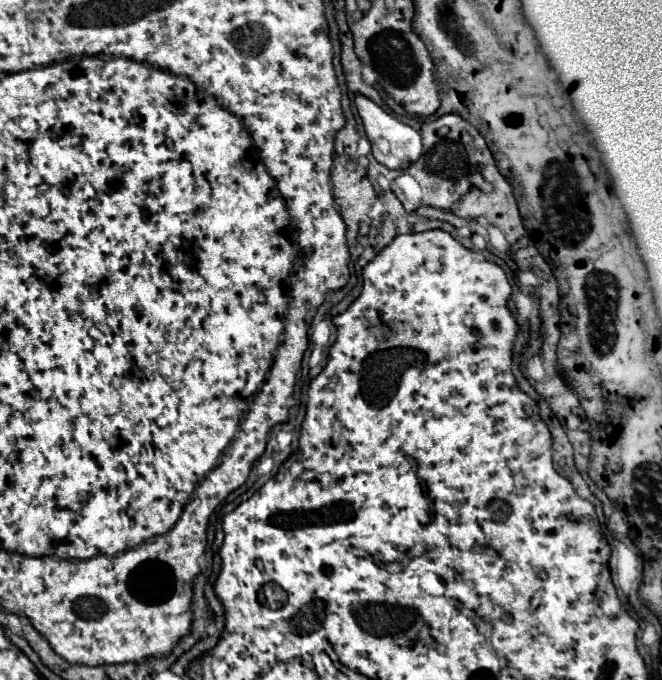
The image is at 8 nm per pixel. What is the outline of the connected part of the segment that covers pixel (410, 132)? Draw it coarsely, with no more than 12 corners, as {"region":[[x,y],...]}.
{"region":[[356,94],[372,154],[390,170],[420,158],[422,140],[378,104]]}

